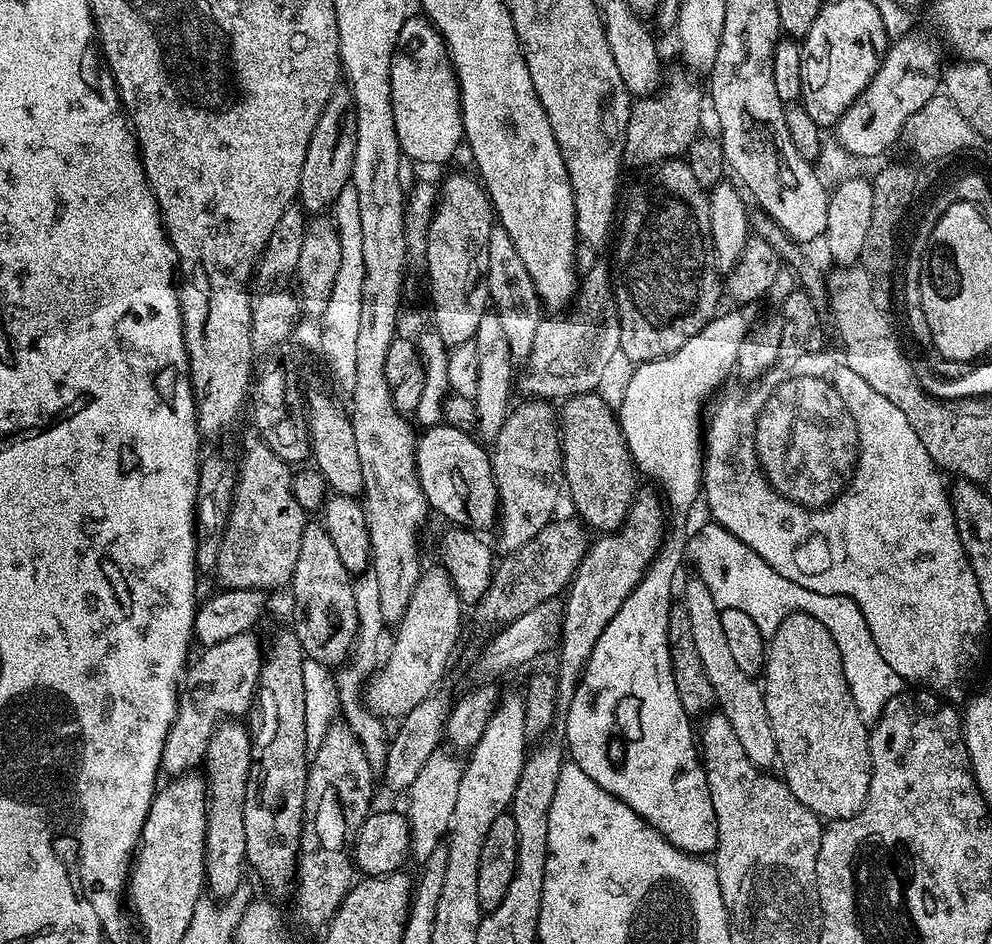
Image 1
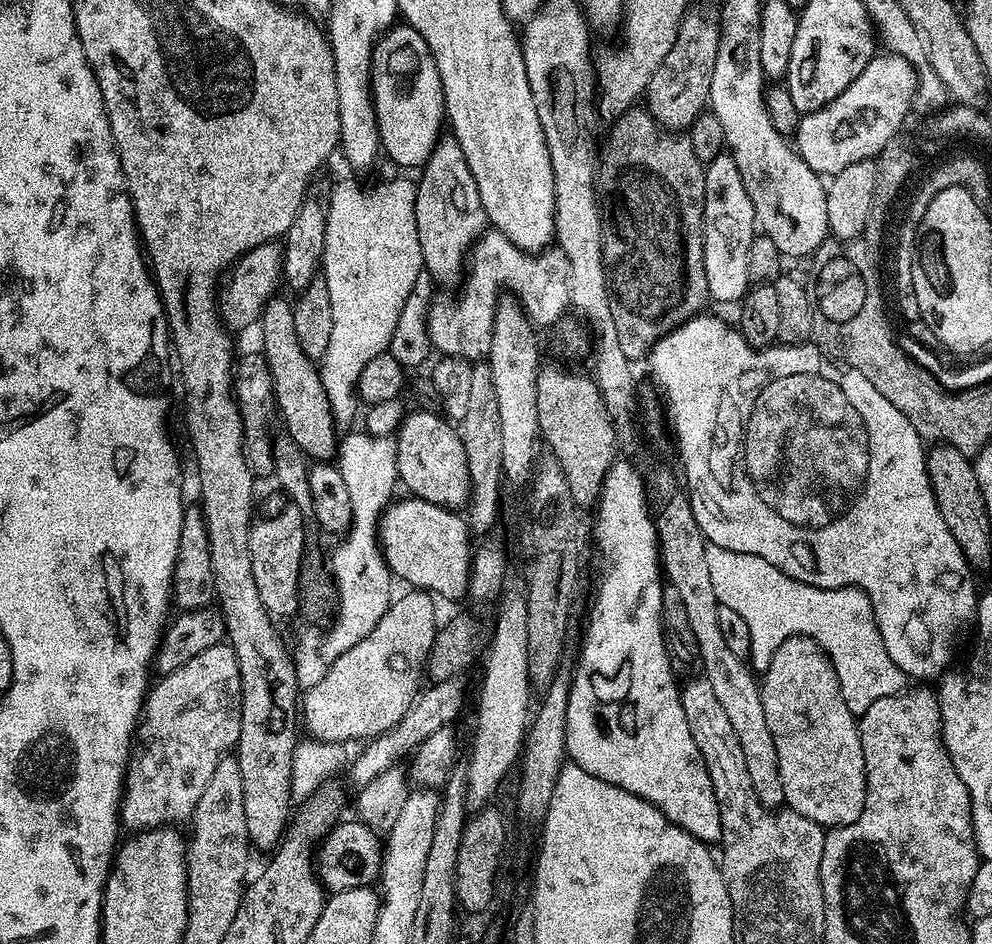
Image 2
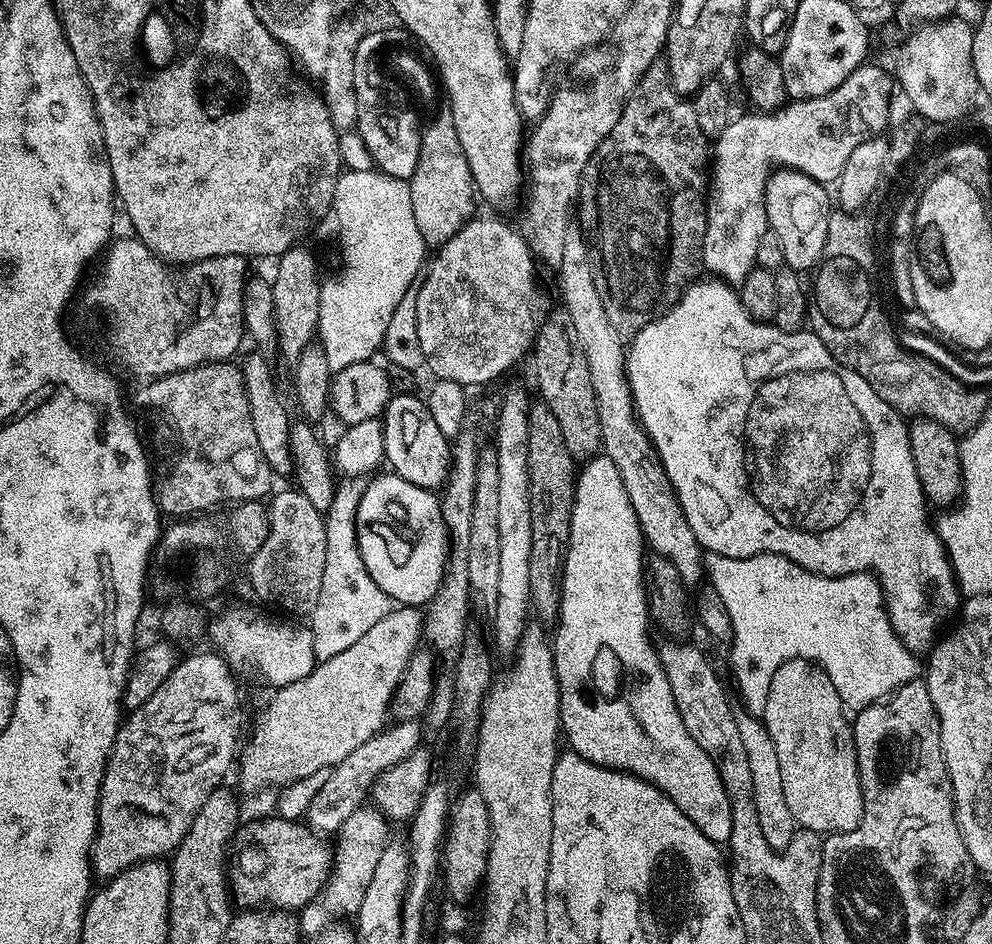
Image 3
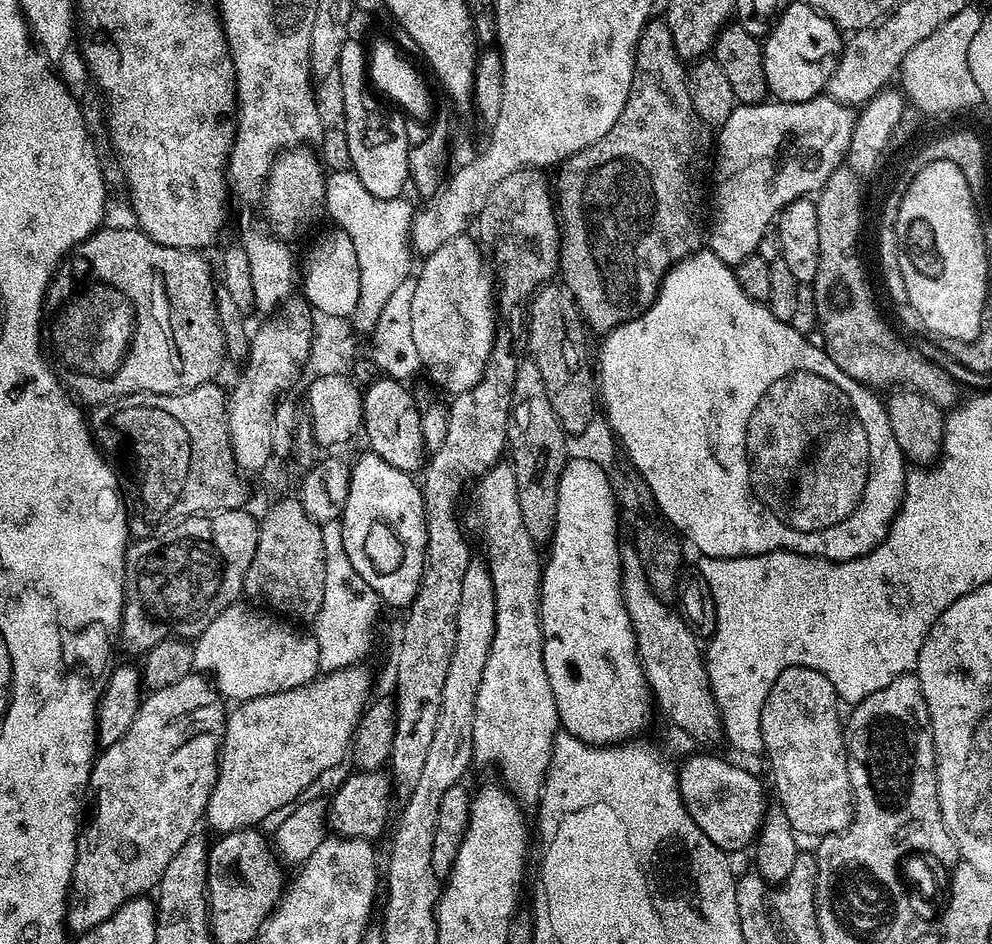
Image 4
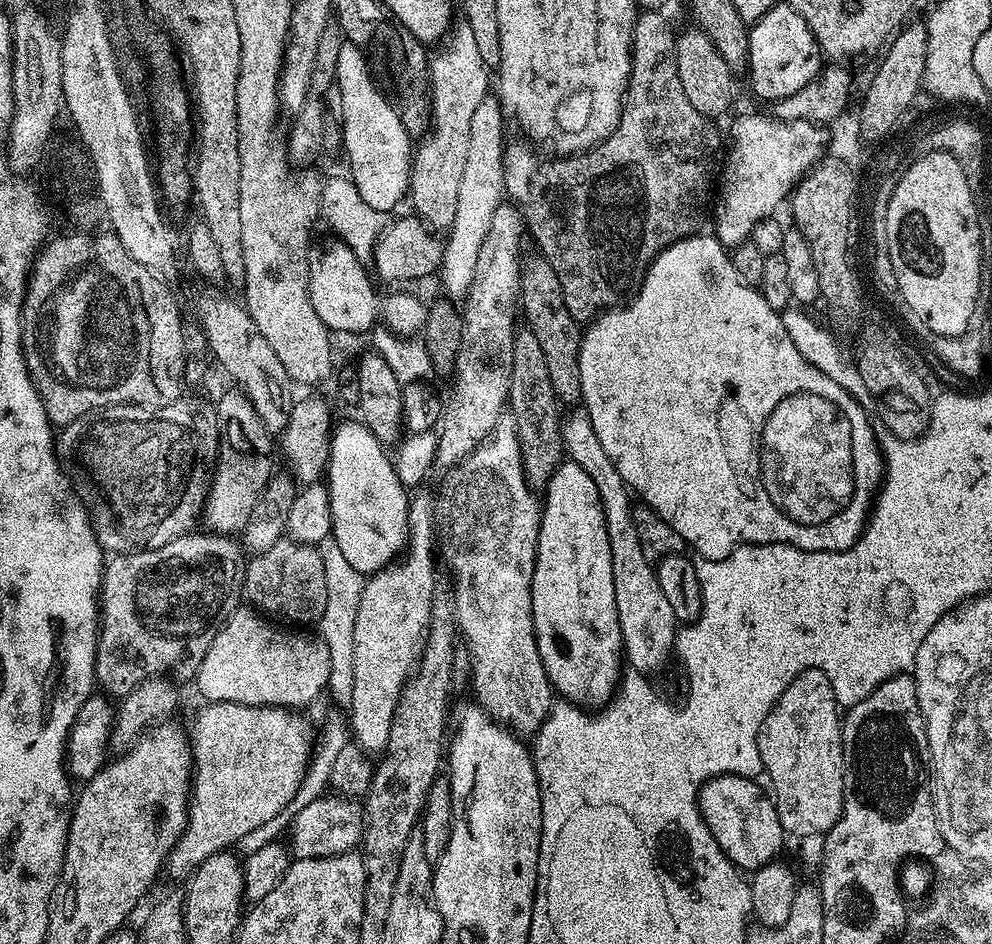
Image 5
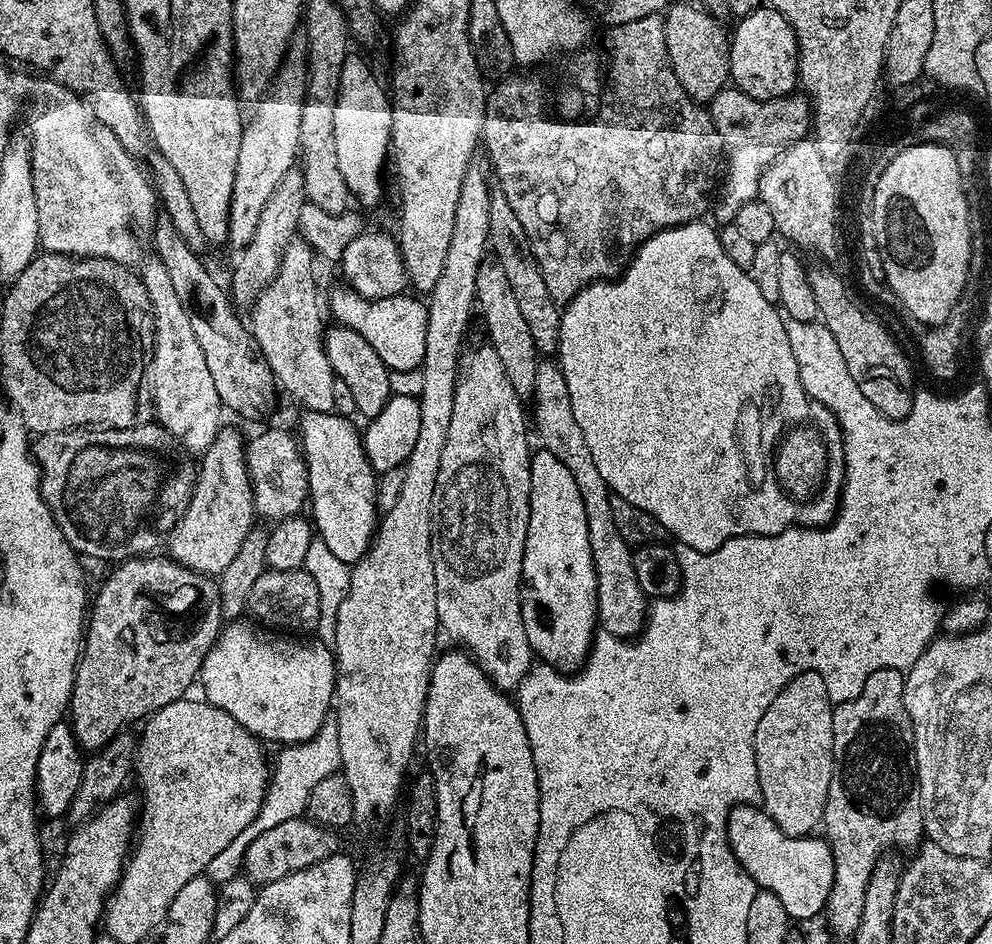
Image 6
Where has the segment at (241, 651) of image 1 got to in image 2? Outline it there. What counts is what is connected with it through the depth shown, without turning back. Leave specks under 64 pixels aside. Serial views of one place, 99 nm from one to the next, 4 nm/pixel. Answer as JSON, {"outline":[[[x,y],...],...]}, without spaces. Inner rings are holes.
{"outline":[[[221,642],[210,646],[210,650],[202,650],[198,658],[190,658],[186,666],[178,666],[166,676],[160,676],[159,679],[151,685],[150,691],[144,702],[144,711],[142,713],[142,723],[138,728],[138,743],[134,748],[134,755],[131,757],[127,773],[124,777],[124,795],[120,802],[120,818],[125,829],[128,828],[132,834],[144,834],[149,830],[155,830],[165,826],[180,826],[180,823],[191,821],[196,813],[198,800],[202,798],[203,791],[209,785],[214,774],[220,769],[226,757],[235,749],[240,741],[240,731],[242,730],[242,682],[240,681],[240,667],[236,661],[236,655],[231,644]]]}

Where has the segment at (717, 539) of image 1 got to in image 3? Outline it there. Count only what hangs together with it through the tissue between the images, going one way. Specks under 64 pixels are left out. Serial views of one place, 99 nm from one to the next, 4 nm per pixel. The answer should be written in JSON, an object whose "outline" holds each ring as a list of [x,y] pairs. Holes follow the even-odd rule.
{"outline":[[[708,552],[704,557],[704,566],[710,587],[718,590],[718,598],[722,598],[722,606],[726,606],[730,614],[732,657],[728,664],[732,667],[732,676],[736,679],[741,698],[748,703],[749,713],[763,713],[770,678],[774,678],[774,670],[788,660],[810,660],[820,665],[830,682],[834,682],[834,690],[838,690],[840,701],[848,710],[867,708],[921,675],[921,661],[920,664],[916,661],[919,659],[892,629],[888,609],[884,606],[884,591],[871,572],[819,576],[784,556],[769,552],[746,558],[730,558]]]}

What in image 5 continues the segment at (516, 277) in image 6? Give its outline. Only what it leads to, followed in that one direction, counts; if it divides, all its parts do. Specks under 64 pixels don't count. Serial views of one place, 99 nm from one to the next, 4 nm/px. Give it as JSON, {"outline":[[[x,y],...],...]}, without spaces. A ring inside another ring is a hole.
{"outline":[[[539,254],[525,255],[520,265],[520,295],[518,308],[524,311],[523,323],[538,338],[538,346],[542,346],[542,358],[546,358],[546,370],[550,374],[552,389],[561,401],[568,404],[580,400],[580,375],[578,374],[578,354],[580,353],[581,325],[566,310],[566,302],[558,286],[558,274],[550,266],[550,262]]]}

